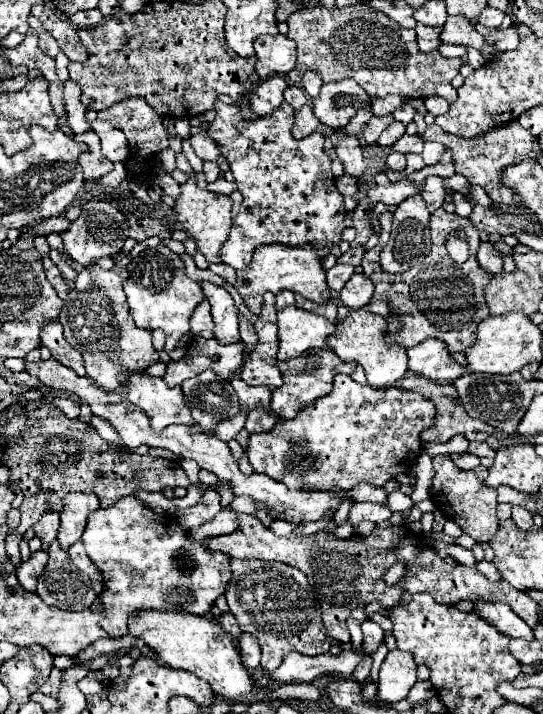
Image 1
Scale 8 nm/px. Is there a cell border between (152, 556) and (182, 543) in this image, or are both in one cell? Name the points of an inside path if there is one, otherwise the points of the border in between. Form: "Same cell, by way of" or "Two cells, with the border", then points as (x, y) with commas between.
Same cell, by way of (166, 545)

